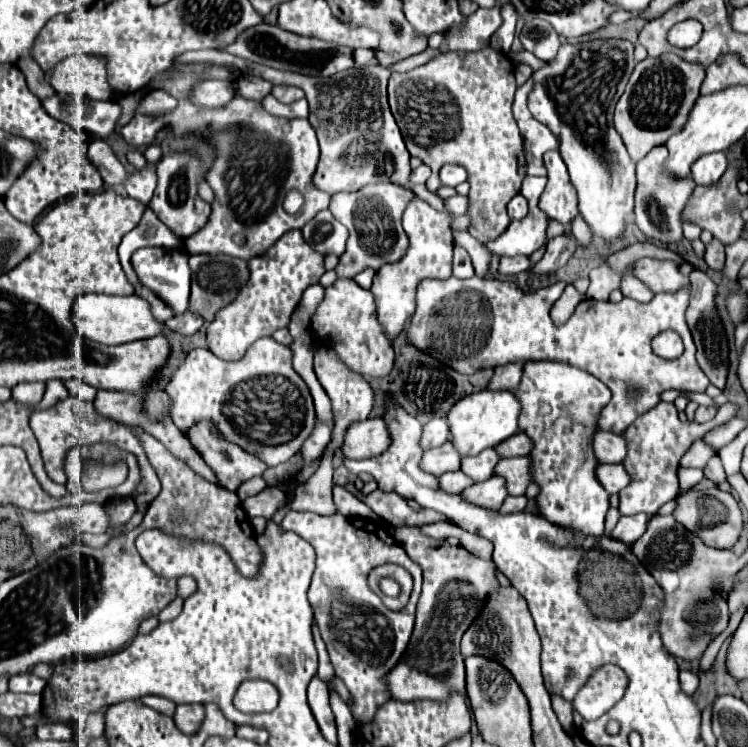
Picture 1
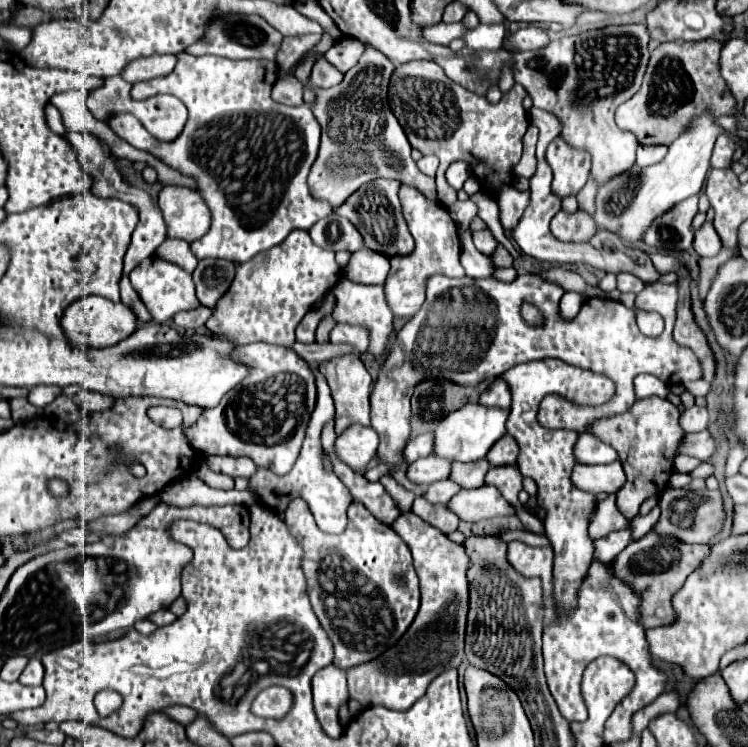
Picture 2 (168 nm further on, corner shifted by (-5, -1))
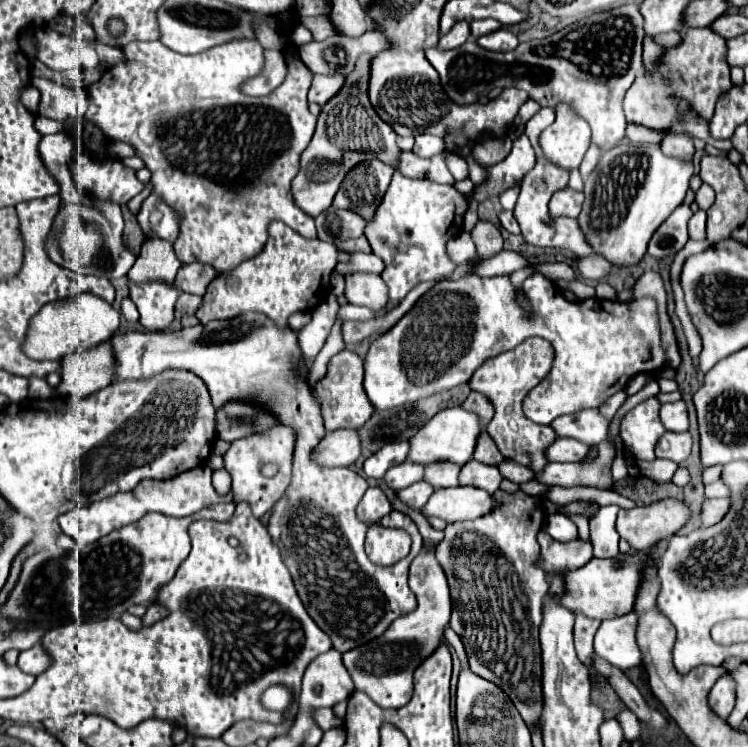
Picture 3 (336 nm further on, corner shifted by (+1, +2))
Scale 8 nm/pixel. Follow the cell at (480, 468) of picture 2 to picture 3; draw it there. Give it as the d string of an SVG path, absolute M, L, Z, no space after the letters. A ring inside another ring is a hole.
M433 462L425 466L425 482L429 482L433 488L459 486L457 476L459 476L459 466L451 462Z

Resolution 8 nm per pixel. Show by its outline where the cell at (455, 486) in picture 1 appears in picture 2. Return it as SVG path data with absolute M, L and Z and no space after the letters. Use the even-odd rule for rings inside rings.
M443 479L443 481L437 481L437 483L431 483L427 487L427 493L425 493L425 499L431 501L431 503L449 503L449 499L453 495L457 495L461 491L459 483L451 481L451 479Z

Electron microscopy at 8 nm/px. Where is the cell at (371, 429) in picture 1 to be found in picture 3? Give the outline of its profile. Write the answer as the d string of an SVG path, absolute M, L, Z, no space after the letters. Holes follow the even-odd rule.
M337 430L313 448L313 460L325 468L343 468L355 464L361 456L361 440L355 430Z

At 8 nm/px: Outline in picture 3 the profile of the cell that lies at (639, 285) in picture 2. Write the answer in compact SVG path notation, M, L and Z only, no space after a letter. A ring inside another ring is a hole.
M591 254L589 258L577 258L577 270L587 280L601 280L609 274L611 264L597 254Z

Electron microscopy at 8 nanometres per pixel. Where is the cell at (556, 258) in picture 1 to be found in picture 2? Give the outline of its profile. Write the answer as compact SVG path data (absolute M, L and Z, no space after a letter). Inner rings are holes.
M559 211L551 221L551 233L559 241L583 243L595 235L595 221L591 217L587 217L587 213L583 213L583 211L577 211L573 215Z

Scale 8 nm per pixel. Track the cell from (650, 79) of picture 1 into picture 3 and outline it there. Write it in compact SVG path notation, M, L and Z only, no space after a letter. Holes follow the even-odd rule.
M687 28L683 42L677 48L669 48L655 74L643 74L635 78L623 100L627 122L643 124L647 128L669 128L677 118L677 102L685 98L699 116L711 120L717 98L731 88L729 64L725 62L727 42L709 28Z

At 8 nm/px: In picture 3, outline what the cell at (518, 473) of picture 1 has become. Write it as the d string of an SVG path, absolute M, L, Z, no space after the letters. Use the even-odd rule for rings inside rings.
M469 460L465 462L465 466L461 466L461 486L477 486L493 494L499 488L501 480L503 476L497 466L487 466L475 460Z

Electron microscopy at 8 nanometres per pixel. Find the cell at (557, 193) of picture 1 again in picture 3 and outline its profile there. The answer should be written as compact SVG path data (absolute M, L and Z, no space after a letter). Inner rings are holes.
M561 102L555 106L555 122L543 130L539 144L553 164L573 170L579 168L591 144L591 130L573 106Z

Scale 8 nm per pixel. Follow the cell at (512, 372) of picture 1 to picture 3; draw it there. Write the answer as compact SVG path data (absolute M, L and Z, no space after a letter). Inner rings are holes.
M471 392L467 396L467 400L461 404L461 408L477 414L479 422L481 422L481 428L485 428L489 424L489 420L493 418L493 412L495 412L493 406L491 406L491 402L483 394L479 394L479 392Z

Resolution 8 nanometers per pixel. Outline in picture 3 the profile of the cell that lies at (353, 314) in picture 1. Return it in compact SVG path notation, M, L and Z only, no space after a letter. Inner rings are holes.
M351 272L351 274L345 274L345 282L347 282L345 296L347 296L349 304L369 306L375 312L385 308L389 296L387 296L387 286L385 286L381 274Z

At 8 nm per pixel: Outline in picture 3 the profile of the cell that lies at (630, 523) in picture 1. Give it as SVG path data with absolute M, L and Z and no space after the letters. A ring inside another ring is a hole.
M539 532L539 560L537 566L549 574L549 570L577 570L591 560L591 544L577 540L577 542L557 542L549 538L549 534Z

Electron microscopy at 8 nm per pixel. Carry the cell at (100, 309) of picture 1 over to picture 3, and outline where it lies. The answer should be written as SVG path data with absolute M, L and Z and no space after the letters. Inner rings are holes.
M79 294L75 298L45 304L31 320L23 338L23 354L33 360L61 360L79 348L87 350L109 340L119 328L119 312L105 300L93 294Z

